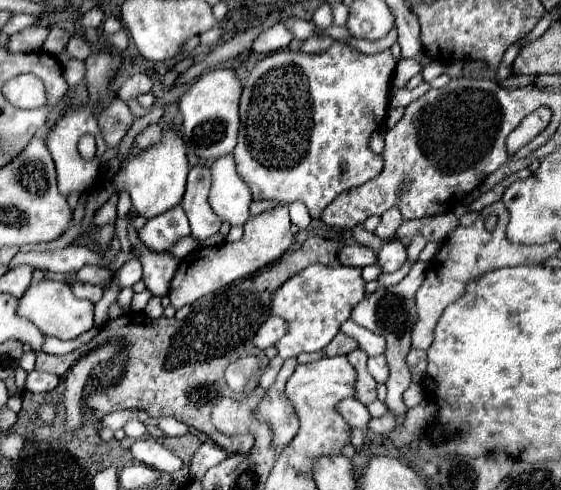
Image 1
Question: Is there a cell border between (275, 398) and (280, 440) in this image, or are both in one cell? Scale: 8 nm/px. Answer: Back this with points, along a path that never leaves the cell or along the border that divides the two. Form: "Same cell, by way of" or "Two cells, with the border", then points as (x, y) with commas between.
Same cell, by way of (276, 419)

